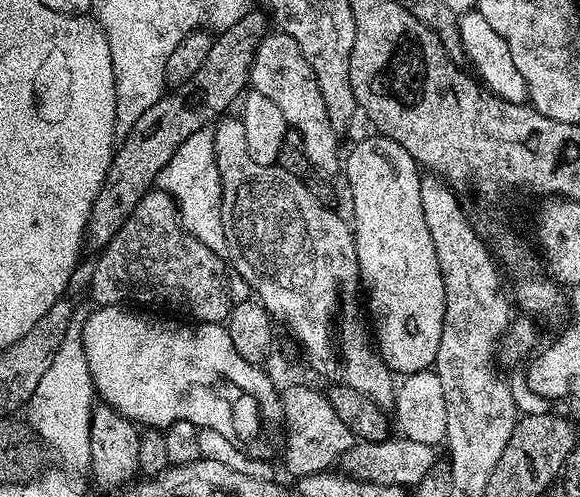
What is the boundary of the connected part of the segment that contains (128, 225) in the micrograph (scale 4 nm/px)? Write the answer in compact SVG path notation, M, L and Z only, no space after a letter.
M161 190L146 192L119 232L108 242L106 248L101 249L99 256L102 257L99 258L98 265L90 276L90 292L88 292L89 299L98 306L103 304L141 306L146 310L161 310L163 313L199 324L222 324L230 317L232 299L230 300L230 292L226 289L227 265L223 257L208 250L204 242L200 242L183 228L178 218L178 205L167 192Z

